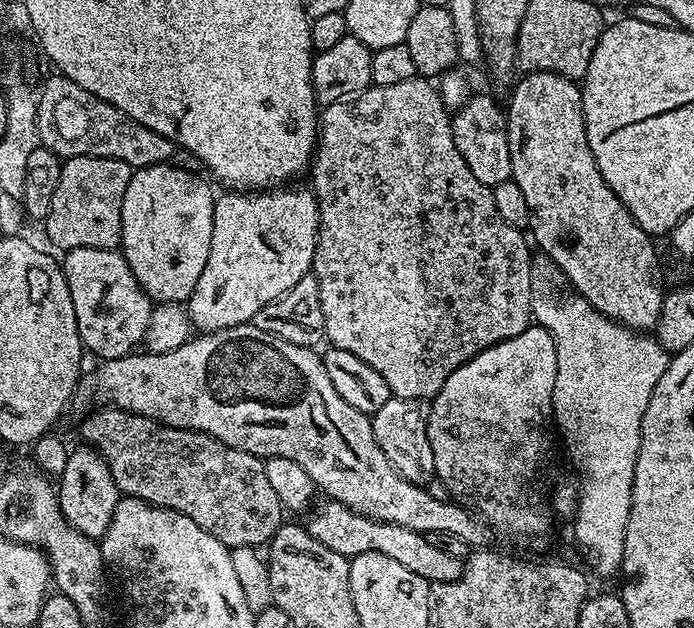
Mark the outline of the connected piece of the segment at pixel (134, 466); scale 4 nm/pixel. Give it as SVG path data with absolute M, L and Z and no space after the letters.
M100 406L85 416L88 417L80 424L80 436L84 439L81 441L100 453L124 496L133 496L147 504L169 508L186 514L186 518L194 518L206 534L214 534L214 538L230 550L267 545L281 524L285 523L286 509L278 494L274 494L270 478L266 478L265 461L261 457L246 454L246 450L234 450L234 446L226 446L226 442L210 438L210 434L175 428L121 408Z

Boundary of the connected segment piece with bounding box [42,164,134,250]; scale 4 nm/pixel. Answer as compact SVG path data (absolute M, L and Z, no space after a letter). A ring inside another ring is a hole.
M110 166L110 186L98 186L94 194L62 194L62 186L54 190L48 215L42 227L48 231L48 240L59 250L70 248L119 249L122 234L122 198L126 198L126 186L132 181L134 169L126 166ZM112 168L118 168L116 172Z

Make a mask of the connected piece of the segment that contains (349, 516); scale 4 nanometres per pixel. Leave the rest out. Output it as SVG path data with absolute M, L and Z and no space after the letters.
M328 498L323 502L325 504L306 520L309 534L318 538L322 546L330 546L330 550L349 558L371 552L386 554L386 558L394 558L394 562L406 566L406 570L418 574L418 578L428 581L429 585L454 582L459 578L462 571L461 557L445 554L442 550L438 550L438 546L430 546L425 533L406 530L390 522L378 522L374 518L366 518L337 500Z

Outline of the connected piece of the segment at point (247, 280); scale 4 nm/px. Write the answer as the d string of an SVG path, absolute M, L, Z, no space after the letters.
M277 186L271 190L228 190L223 193L225 196L217 195L215 197L212 206L210 254L204 260L202 274L186 301L188 316L192 320L193 329L199 330L201 333L217 332L220 328L233 328L239 324L247 324L252 321L254 314L258 314L258 310L262 310L262 306L266 306L270 302L274 302L274 298L286 294L286 290L290 290L290 286L294 286L294 282L298 282L298 278L311 273L312 259L314 258L314 250L316 249L316 239L318 238L318 222L320 221L318 202L316 201L316 193L312 191L311 187L292 187L296 186Z

